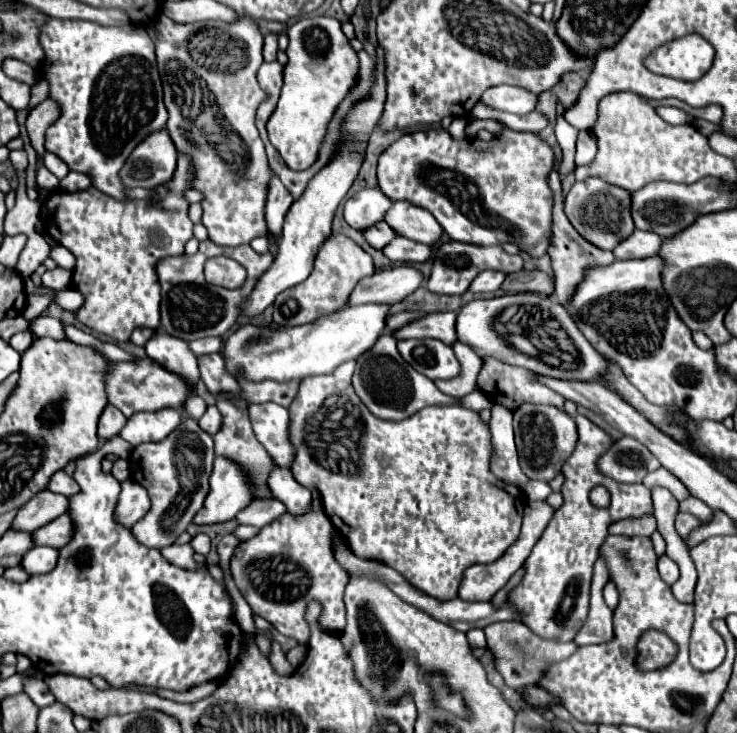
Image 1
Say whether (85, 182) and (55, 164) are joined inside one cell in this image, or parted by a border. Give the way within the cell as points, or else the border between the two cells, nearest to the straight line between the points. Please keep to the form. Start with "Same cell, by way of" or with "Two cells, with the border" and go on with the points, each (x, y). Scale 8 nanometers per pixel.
Two cells, with the border (60, 180), (65, 178), (70, 170)

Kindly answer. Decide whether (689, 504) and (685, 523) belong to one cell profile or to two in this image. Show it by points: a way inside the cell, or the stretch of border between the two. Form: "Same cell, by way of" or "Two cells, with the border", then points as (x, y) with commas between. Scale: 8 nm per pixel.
Two cells, with the border (678, 512), (687, 512), (695, 514), (700, 520), (704, 520), (707, 523)

